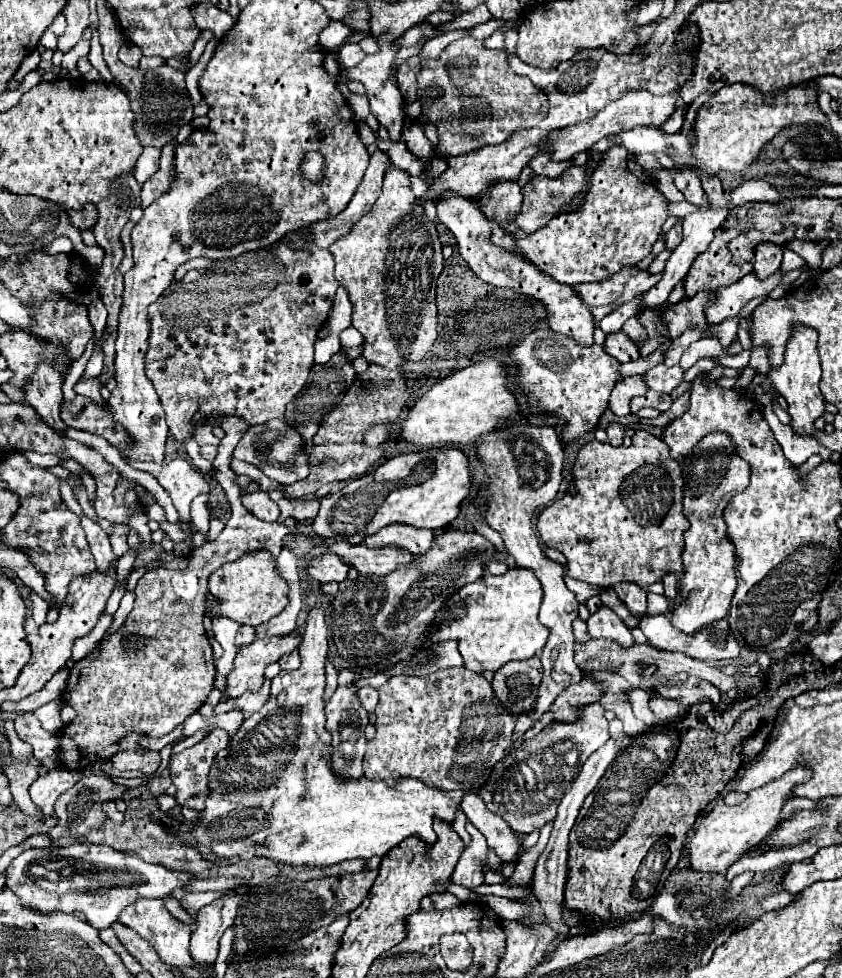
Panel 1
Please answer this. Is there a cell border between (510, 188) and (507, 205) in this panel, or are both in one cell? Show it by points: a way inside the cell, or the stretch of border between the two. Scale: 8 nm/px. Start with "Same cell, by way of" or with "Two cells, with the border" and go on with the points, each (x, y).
Same cell, by way of (514, 196)

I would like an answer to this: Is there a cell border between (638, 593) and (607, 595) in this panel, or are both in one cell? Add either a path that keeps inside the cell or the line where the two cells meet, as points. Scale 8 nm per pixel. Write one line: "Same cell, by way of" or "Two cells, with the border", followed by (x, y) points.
Two cells, with the border (613, 589), (614, 592), (616, 592), (617, 597), (626, 605), (626, 608), (628, 608), (630, 614), (635, 615), (635, 617), (641, 617)

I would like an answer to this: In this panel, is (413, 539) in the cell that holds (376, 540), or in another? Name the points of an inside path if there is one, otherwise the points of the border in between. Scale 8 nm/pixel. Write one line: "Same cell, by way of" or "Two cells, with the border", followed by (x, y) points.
Same cell, by way of (394, 536)

